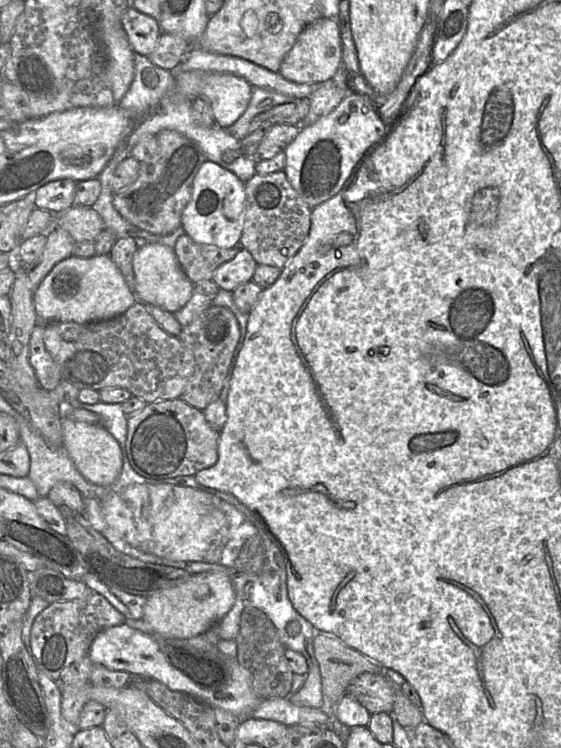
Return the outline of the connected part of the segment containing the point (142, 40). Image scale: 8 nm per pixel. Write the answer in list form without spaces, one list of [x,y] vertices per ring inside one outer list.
[[[130,4],[122,13],[121,23],[134,53],[149,57],[162,34],[158,22]]]

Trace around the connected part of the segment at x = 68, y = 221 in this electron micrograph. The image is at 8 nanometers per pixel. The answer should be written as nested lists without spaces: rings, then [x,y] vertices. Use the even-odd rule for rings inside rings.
[[[74,205],[58,215],[56,226],[68,231],[78,242],[96,242],[104,229],[104,222],[93,208]]]

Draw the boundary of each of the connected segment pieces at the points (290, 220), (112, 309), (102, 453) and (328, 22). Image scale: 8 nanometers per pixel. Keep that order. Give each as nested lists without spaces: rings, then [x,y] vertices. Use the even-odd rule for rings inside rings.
[[[284,171],[256,174],[245,183],[245,216],[239,245],[248,250],[257,264],[282,269],[307,240],[312,208],[301,198]]]
[[[109,255],[68,257],[56,264],[33,294],[39,324],[51,322],[91,323],[125,313],[138,298]]]
[[[61,418],[64,448],[80,473],[92,484],[110,486],[118,478],[123,464],[122,445],[101,425]]]
[[[324,16],[307,26],[284,57],[279,74],[299,84],[324,83],[337,73],[342,58],[342,40],[337,20]]]

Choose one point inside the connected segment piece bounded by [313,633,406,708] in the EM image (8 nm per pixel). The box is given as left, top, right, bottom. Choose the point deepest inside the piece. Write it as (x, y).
(339, 664)

